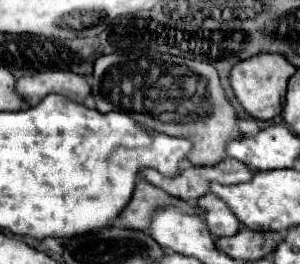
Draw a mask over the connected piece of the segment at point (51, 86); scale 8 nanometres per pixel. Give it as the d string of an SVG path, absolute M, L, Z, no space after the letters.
M48 70L48 72L38 72L34 76L20 78L16 82L16 90L28 106L36 106L44 96L52 92L62 94L80 104L92 94L90 84L82 74L64 72L64 70L56 70L56 72Z

